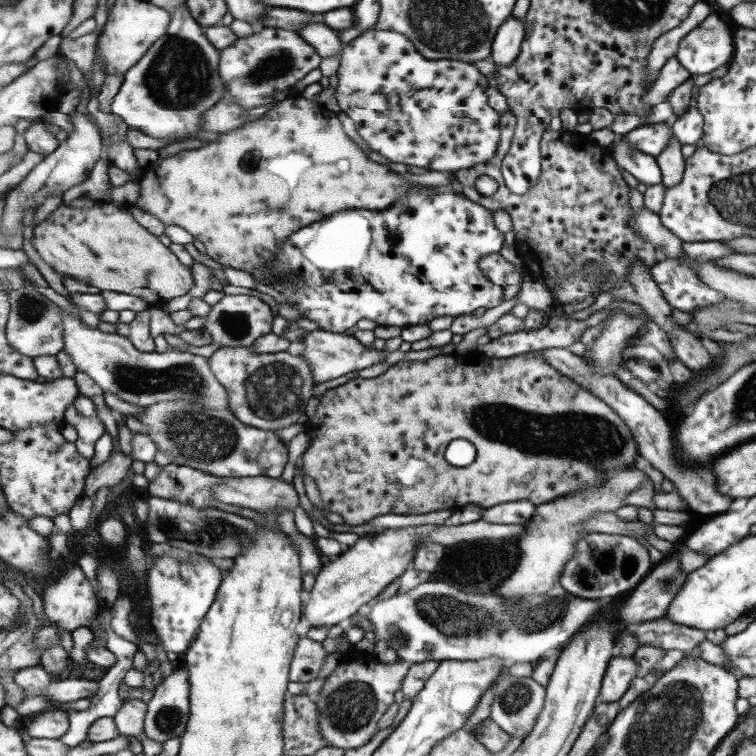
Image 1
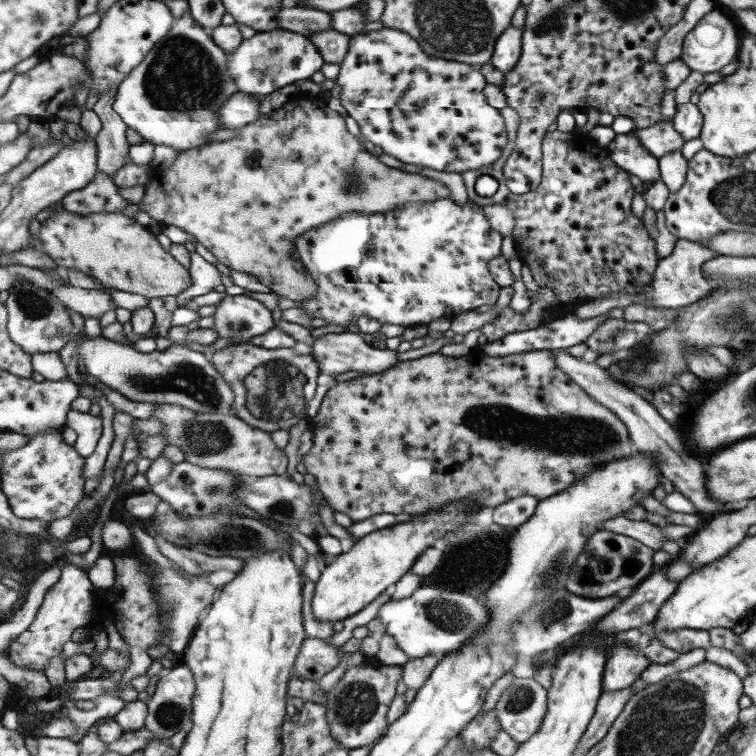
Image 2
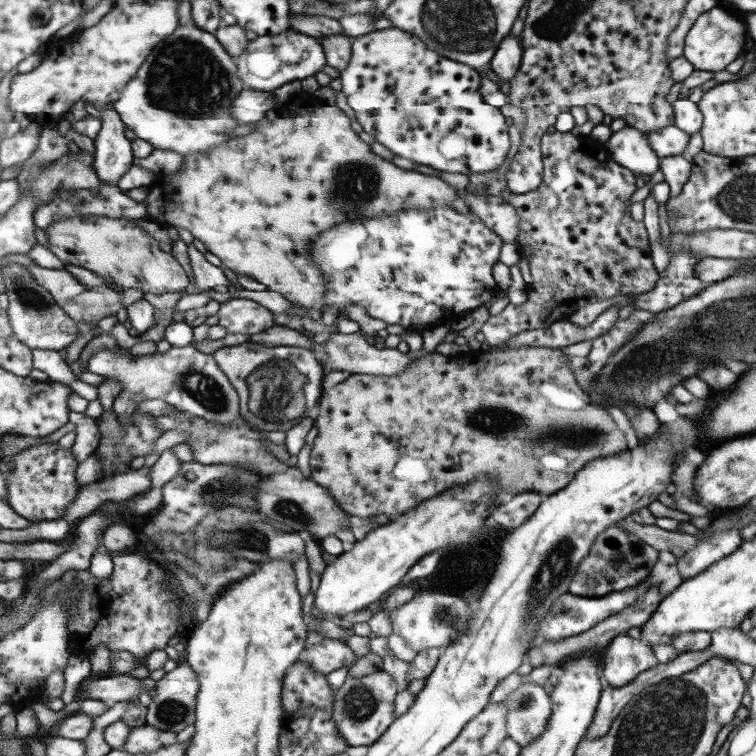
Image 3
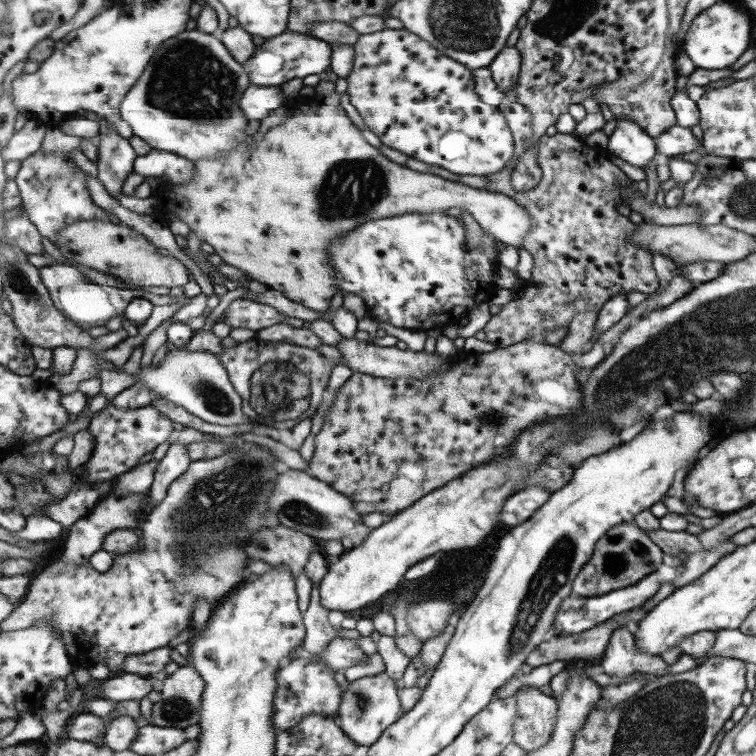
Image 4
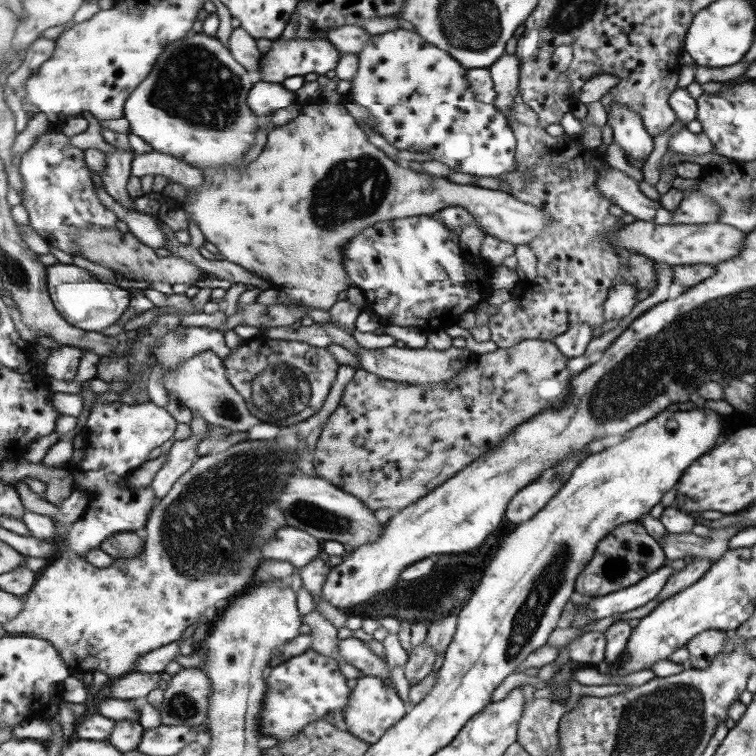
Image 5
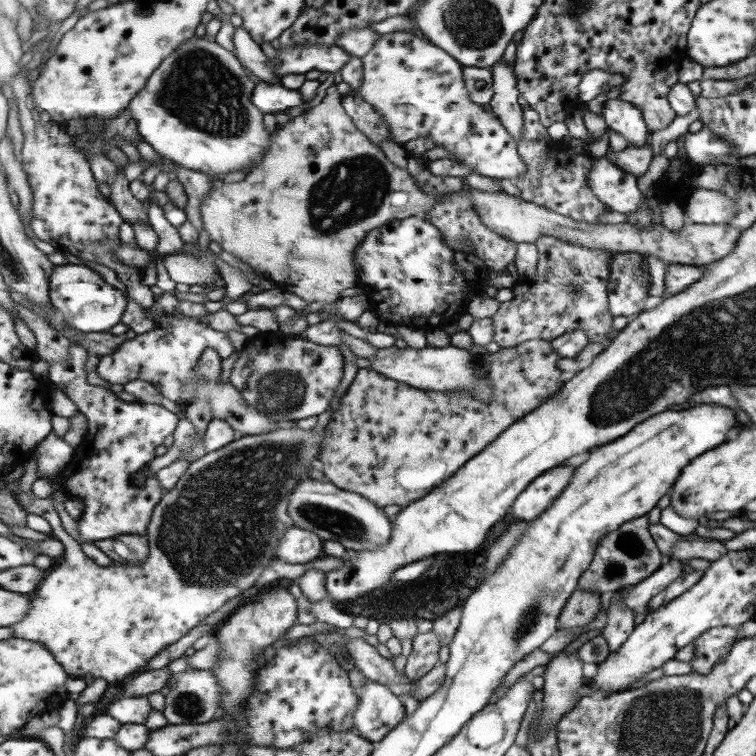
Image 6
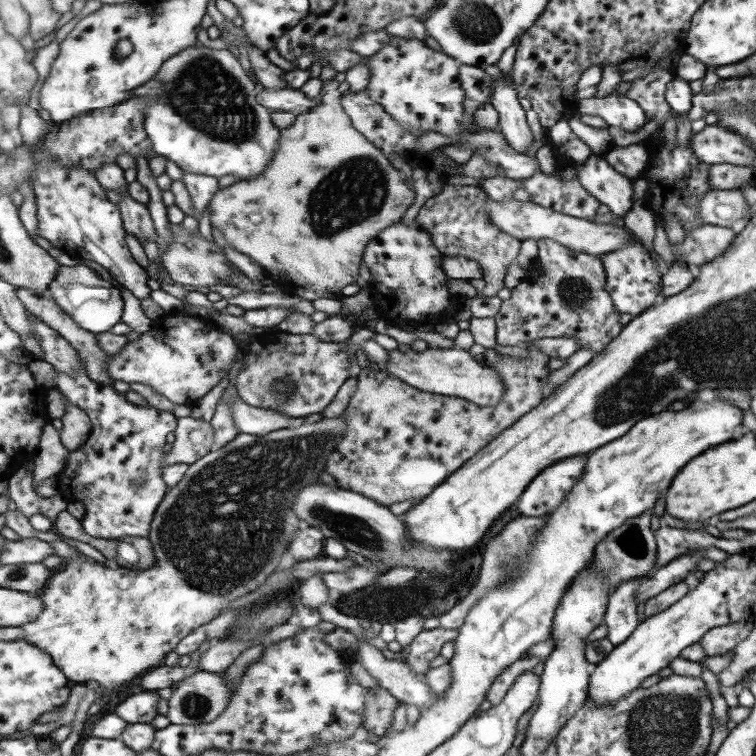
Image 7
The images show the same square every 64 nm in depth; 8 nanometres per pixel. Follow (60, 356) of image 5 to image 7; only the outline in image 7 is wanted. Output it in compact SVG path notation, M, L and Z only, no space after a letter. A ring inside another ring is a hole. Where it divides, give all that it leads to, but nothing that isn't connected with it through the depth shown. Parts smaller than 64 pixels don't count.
M82 360L78 373L58 370L58 388L74 404L84 408L94 424L88 442L68 456L66 468L59 475L61 495L69 504L82 504L85 509L82 524L92 537L107 540L120 540L128 536L149 538L157 512L170 492L165 478L168 469L166 455L169 453L165 452L164 446L168 444L168 434L178 428L178 416L172 411L132 403L126 398L126 394L118 392L113 385L104 385L92 380L86 360Z

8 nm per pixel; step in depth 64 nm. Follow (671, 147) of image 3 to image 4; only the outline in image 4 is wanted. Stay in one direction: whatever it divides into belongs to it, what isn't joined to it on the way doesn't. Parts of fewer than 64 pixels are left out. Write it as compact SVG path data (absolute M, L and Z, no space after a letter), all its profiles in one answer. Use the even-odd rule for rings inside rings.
M678 124L666 129L661 135L654 137L656 152L666 157L683 155L693 151L702 152L702 142L692 134L690 128Z

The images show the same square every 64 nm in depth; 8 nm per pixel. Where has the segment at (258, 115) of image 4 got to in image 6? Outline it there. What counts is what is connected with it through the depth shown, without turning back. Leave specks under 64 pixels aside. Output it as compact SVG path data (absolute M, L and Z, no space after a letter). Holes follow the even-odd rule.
M264 81L257 86L253 102L258 108L262 108L262 112L272 115L288 112L290 108L306 103L299 90L290 90L282 83L271 84Z

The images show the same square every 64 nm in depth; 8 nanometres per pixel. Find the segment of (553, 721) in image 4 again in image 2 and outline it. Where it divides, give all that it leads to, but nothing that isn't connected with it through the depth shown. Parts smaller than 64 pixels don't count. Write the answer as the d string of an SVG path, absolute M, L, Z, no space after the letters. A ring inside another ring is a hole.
M516 678L496 707L504 730L523 745L542 730L549 704L549 690L540 682L534 678Z

